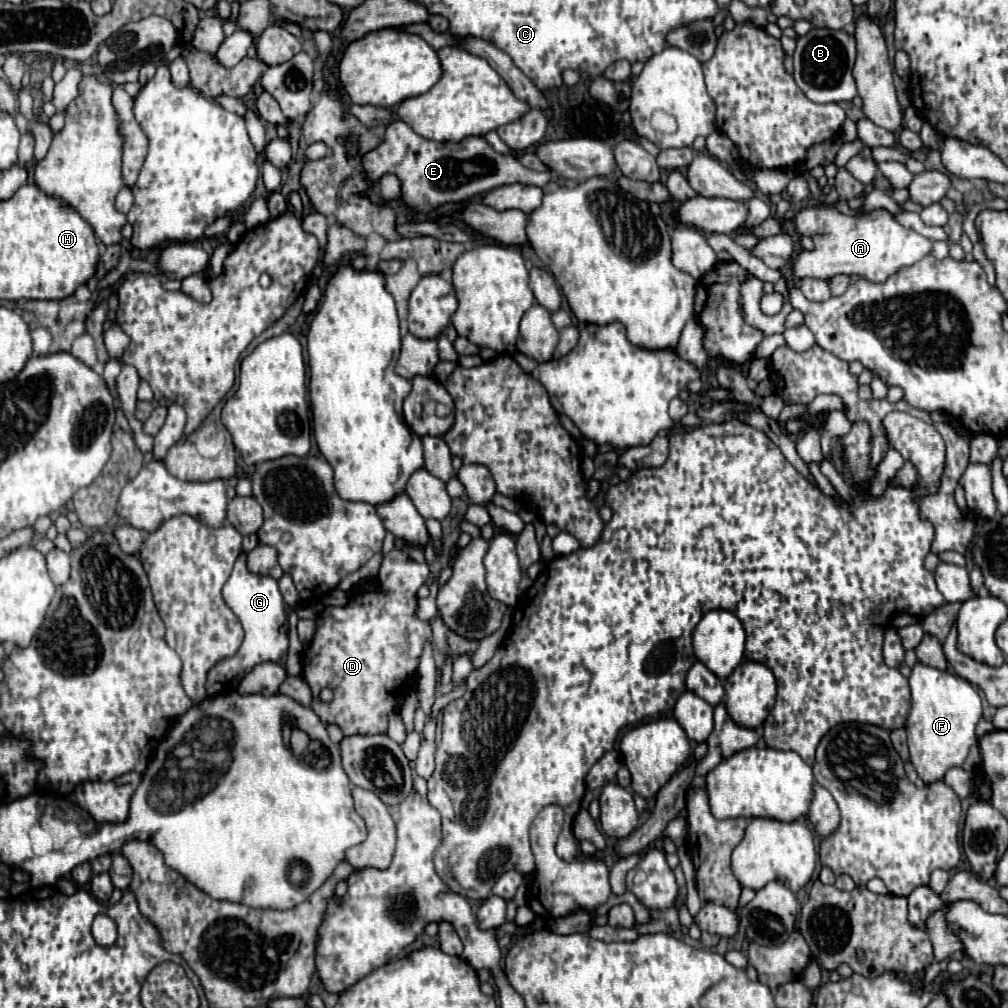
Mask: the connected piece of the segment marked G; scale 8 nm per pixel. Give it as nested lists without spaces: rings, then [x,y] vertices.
[[[242,553],[232,569],[232,575],[224,583],[224,601],[226,605],[234,611],[234,615],[240,619],[244,627],[244,641],[234,657],[222,659],[218,665],[214,665],[208,673],[206,689],[208,695],[218,695],[218,693],[232,693],[238,689],[242,677],[250,673],[254,665],[266,663],[266,661],[280,661],[286,651],[288,651],[288,621],[286,621],[286,605],[282,601],[280,589],[276,579],[266,577],[266,575],[254,575],[246,567],[246,555]]]

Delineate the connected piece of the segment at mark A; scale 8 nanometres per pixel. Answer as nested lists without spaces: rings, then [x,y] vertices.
[[[832,205],[806,207],[796,215],[796,227],[802,235],[812,237],[814,249],[800,251],[792,261],[794,279],[802,277],[818,277],[820,281],[828,281],[836,275],[856,275],[874,283],[886,281],[898,273],[898,269],[910,267],[918,263],[922,257],[930,255],[932,243],[930,239],[902,229],[900,223],[888,211],[872,211],[864,217],[852,217],[836,211]]]

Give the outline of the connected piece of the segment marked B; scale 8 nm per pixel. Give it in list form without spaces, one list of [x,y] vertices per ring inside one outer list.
[[[810,29],[804,37],[796,39],[794,51],[794,79],[804,95],[814,103],[840,103],[852,99],[856,95],[856,83],[852,77],[852,67],[856,61],[856,41],[846,31],[832,31],[832,29]]]

